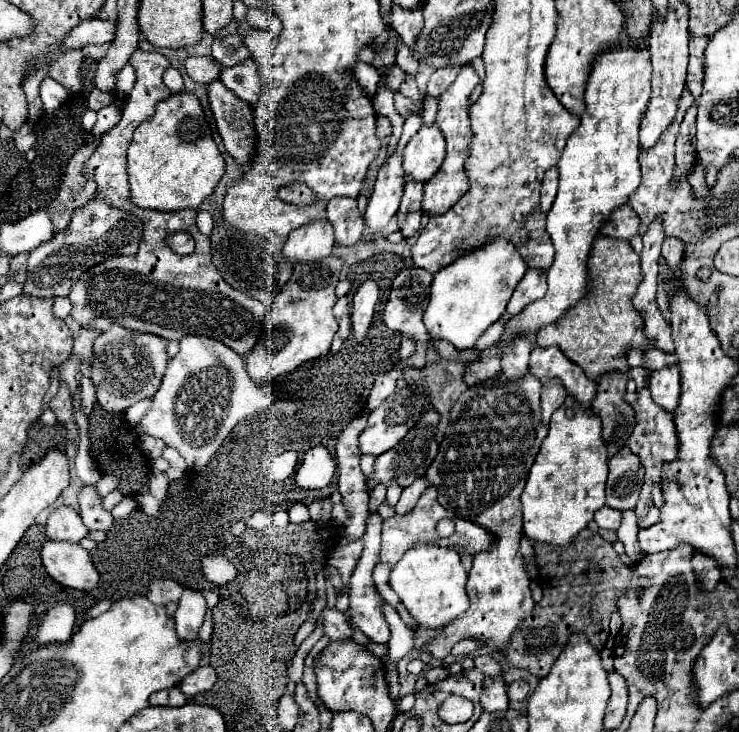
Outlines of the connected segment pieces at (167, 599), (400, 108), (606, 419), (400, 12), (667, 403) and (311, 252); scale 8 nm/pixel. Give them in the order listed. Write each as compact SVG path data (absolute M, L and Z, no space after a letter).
M171 579L167 581L153 581L147 589L147 599L153 603L153 605L167 605L167 603L177 603L181 599L181 593L183 593L183 587Z
M397 91L397 93L395 93L395 109L397 109L397 113L399 113L399 115L407 117L407 115L409 115L409 113L413 113L413 111L421 113L423 105L421 105L421 103L413 103L409 97L403 97L403 95Z
M609 373L597 379L597 395L591 403L591 411L603 423L603 441L609 457L627 447L627 439L635 425L635 411L625 401L627 375Z
M393 3L391 11L385 15L389 25L403 37L403 41L411 47L411 43L417 39L417 33L421 31L423 25L423 15L419 9L403 9Z
M665 367L661 371L653 371L649 379L649 391L657 405L665 411L673 413L679 405L681 397L681 371L679 367Z
M311 221L309 225L303 225L301 229L295 229L285 247L283 257L289 265L313 265L331 255L333 249L333 227L325 221Z

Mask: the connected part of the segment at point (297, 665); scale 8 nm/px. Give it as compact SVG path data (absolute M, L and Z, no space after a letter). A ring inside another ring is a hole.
M320 618L317 620L317 623L315 625L315 631L313 631L313 633L309 637L307 637L305 641L303 641L303 643L296 651L294 658L288 664L286 670L288 681L297 683L302 679L305 658L313 648L313 645L315 645L322 636L324 636L323 619Z

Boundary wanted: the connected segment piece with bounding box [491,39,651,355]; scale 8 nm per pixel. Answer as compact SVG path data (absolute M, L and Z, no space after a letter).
M623 39L619 47L597 55L589 81L587 81L587 91L585 91L587 109L581 115L579 127L573 131L573 135L569 135L565 151L559 159L559 165L557 165L559 167L559 191L553 201L553 207L547 213L547 233L555 247L555 259L547 271L549 289L545 297L529 303L519 315L511 317L505 323L505 331L501 339L495 345L491 345L491 349L497 351L499 355L503 353L505 347L511 347L515 337L519 335L529 337L531 333L535 337L541 327L555 323L569 307L573 307L581 297L589 293L591 279L587 271L587 261L589 261L593 241L599 235L601 225L609 221L615 209L623 207L629 201L629 197L637 191L641 183L641 169L639 169L639 159L637 159L639 157L639 123L649 107L649 99L651 99L649 85L651 85L651 59L649 59L647 49L637 49L635 45L629 45L627 39Z

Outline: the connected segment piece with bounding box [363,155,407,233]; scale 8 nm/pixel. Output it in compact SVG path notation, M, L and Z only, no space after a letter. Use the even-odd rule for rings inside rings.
M393 155L389 157L377 175L373 193L369 197L369 205L365 211L365 225L371 233L381 231L387 227L391 217L399 209L399 201L403 197L403 185L405 185L405 171L401 167L401 157Z

